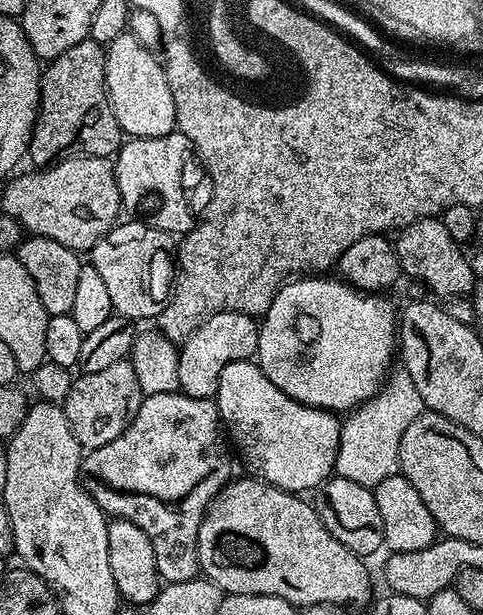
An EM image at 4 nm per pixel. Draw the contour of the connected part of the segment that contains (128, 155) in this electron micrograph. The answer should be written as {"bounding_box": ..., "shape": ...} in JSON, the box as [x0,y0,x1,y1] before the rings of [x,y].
{"bounding_box":[113,130,211,234],"shape":[[[176,130],[157,138],[128,139],[113,161],[122,207],[128,210],[140,204],[148,208],[152,228],[186,234],[206,213],[211,197],[211,179],[206,168],[199,163],[195,147],[183,132]]]}

